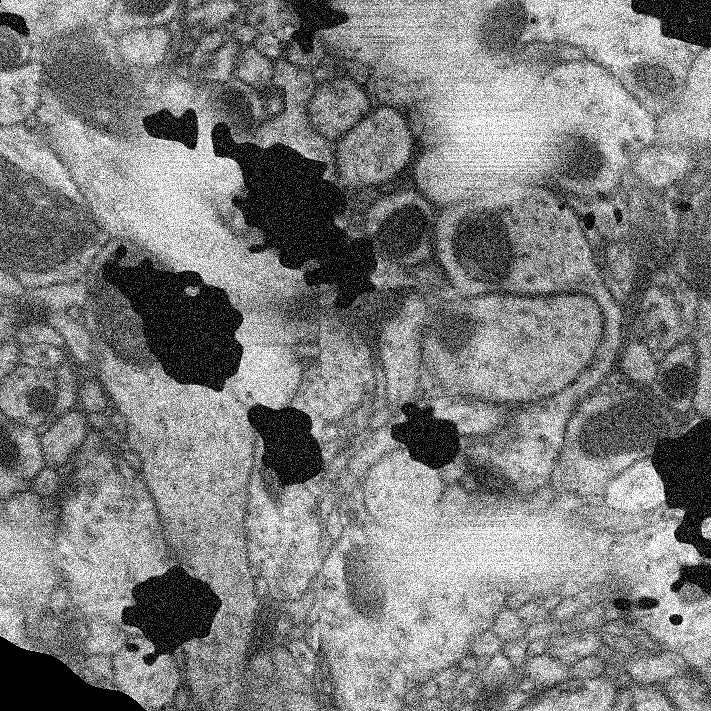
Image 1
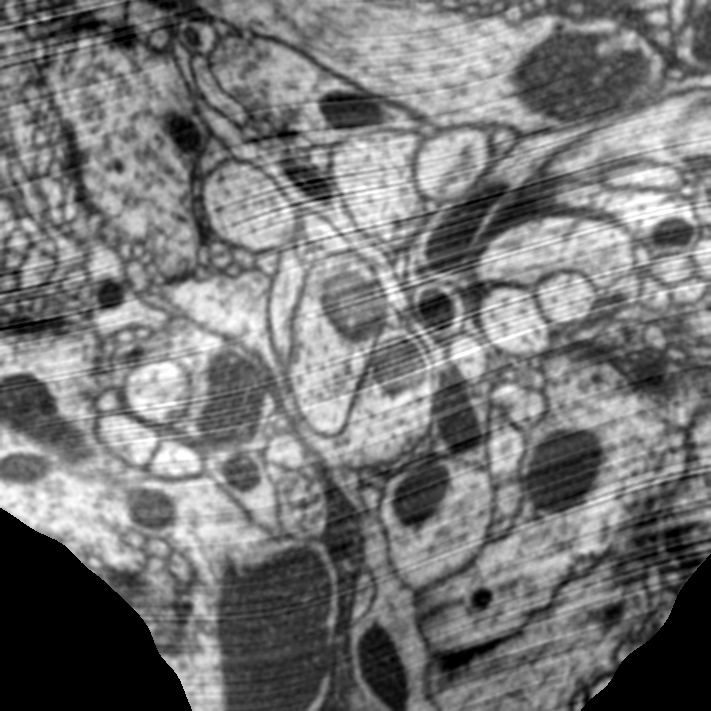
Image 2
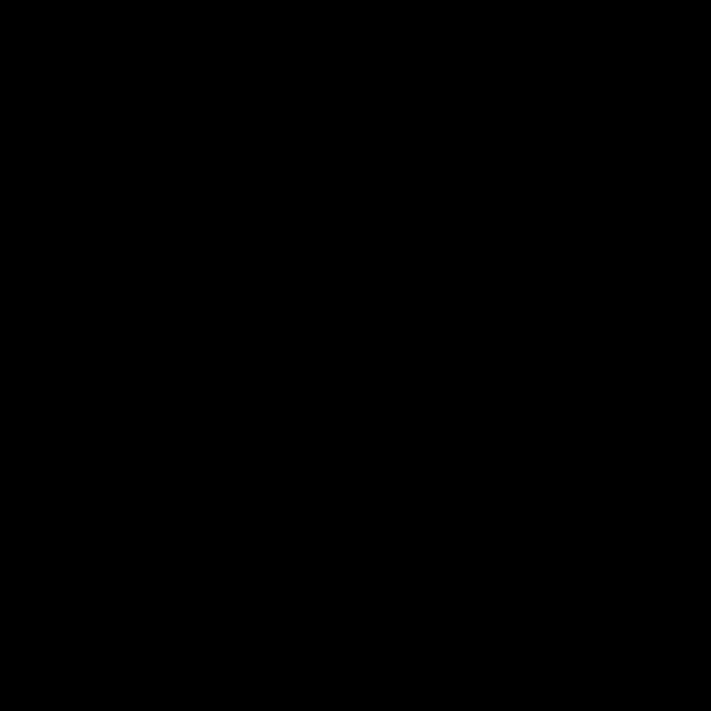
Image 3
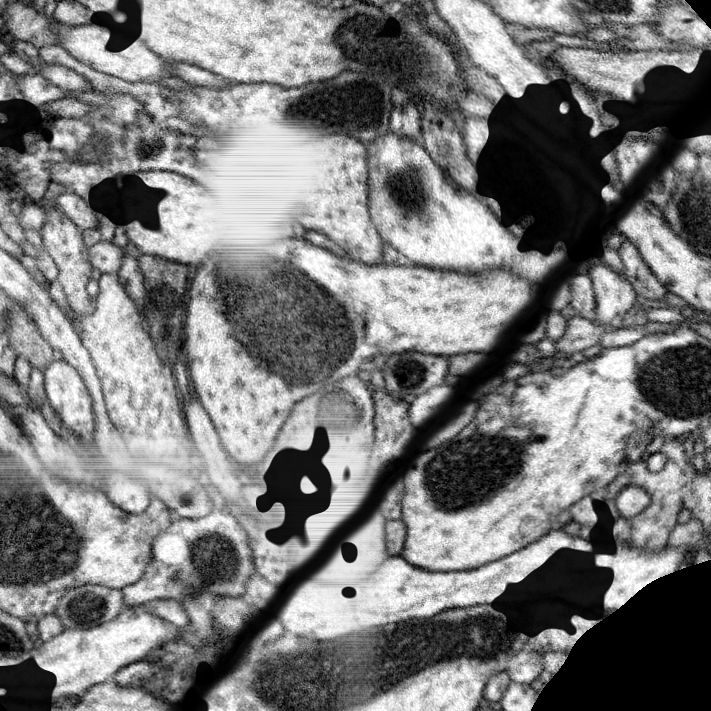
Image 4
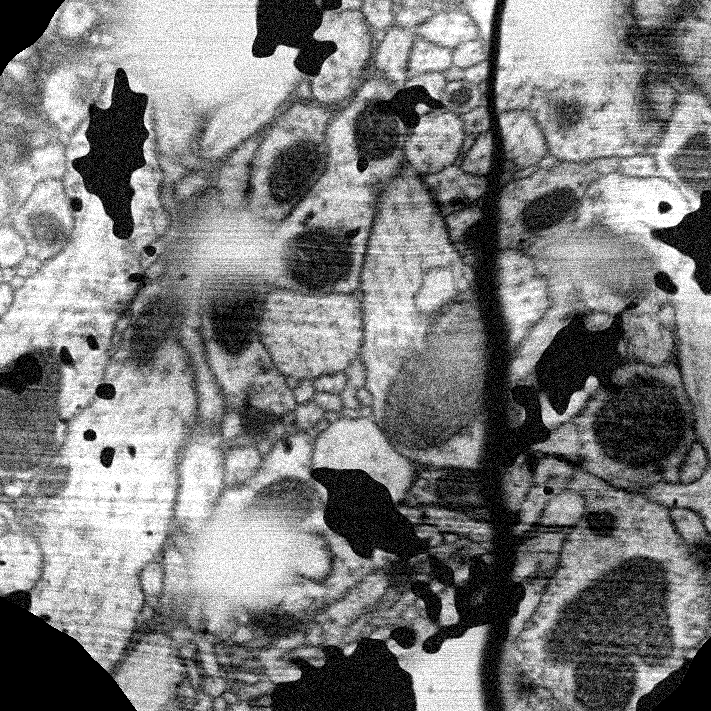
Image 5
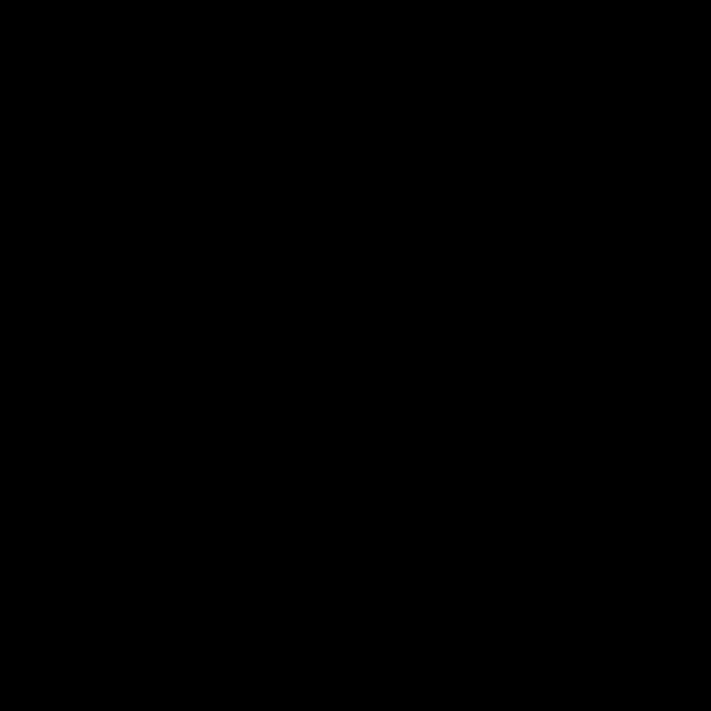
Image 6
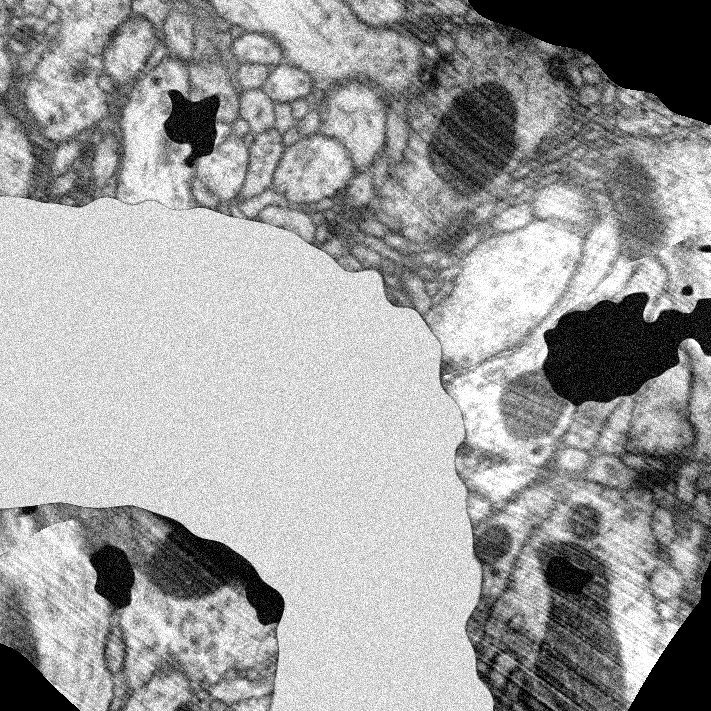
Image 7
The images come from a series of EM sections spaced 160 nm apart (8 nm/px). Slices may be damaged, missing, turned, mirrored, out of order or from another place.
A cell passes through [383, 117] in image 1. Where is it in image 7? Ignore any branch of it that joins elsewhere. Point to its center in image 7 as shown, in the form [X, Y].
[311, 169]

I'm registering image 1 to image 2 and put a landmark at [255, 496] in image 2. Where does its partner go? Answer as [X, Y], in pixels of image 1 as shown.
[687, 358]

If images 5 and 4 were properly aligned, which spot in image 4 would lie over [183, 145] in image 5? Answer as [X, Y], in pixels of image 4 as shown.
[526, 60]

